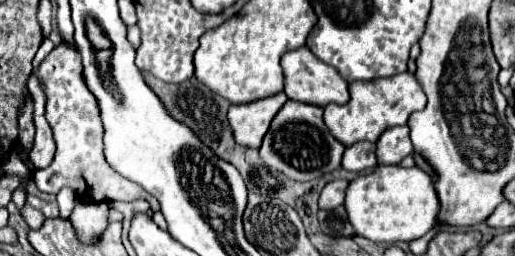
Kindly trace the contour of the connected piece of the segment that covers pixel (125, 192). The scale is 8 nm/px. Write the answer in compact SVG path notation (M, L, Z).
M62 43L42 61L34 73L46 91L46 119L54 131L56 155L50 167L34 171L34 183L40 191L56 195L62 187L70 187L82 203L100 203L100 201L136 201L146 199L152 211L160 211L158 201L146 193L136 183L130 183L122 175L114 173L106 159L102 157L102 121L96 97L88 91L82 75L82 57L78 49L70 43Z

